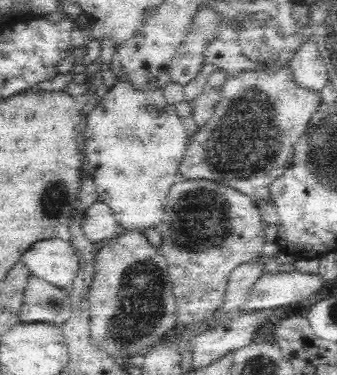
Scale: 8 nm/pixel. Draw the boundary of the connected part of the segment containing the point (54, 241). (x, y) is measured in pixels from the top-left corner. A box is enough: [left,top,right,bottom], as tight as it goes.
[21,238,78,290]

